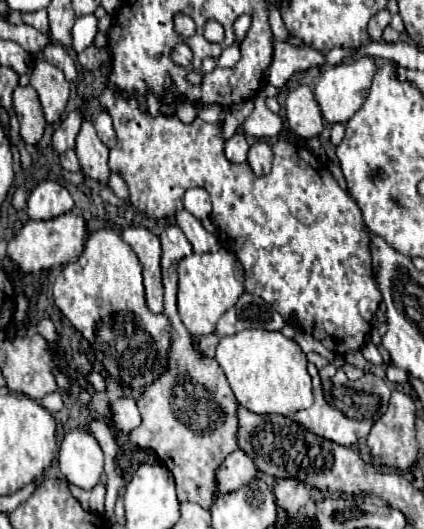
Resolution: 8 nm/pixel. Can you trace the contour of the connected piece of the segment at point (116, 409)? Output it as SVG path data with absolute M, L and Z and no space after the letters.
M124 396L114 402L112 406L112 418L116 422L116 428L122 432L130 432L140 425L140 412L136 401Z

